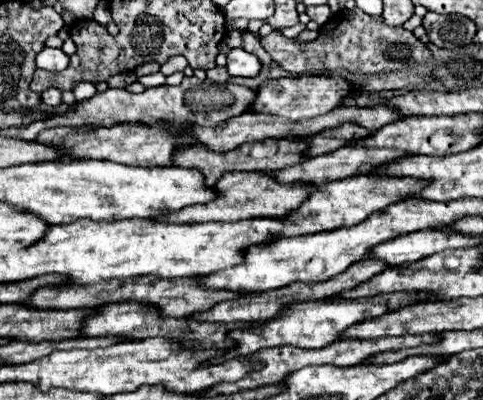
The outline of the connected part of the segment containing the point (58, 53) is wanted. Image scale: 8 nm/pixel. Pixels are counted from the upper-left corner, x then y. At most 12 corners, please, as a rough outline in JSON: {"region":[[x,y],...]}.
{"region":[[44,48],[36,56],[42,70],[60,72],[68,56],[56,48]]}

